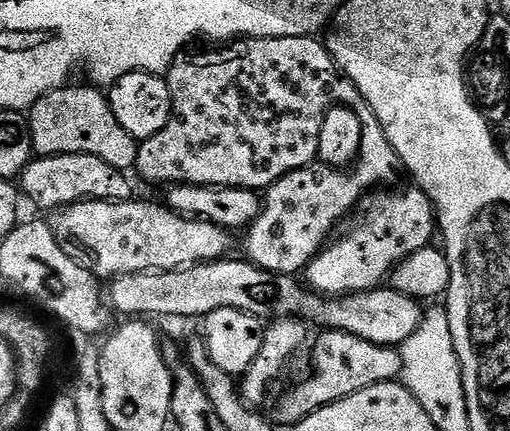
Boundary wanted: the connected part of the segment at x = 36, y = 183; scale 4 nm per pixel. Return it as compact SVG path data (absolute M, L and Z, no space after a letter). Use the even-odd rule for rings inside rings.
M52 154L38 156L31 161L20 176L20 190L38 206L46 210L61 211L77 202L93 200L96 202L129 202L130 182L123 171L112 168L112 164L104 164L96 156L87 154Z

